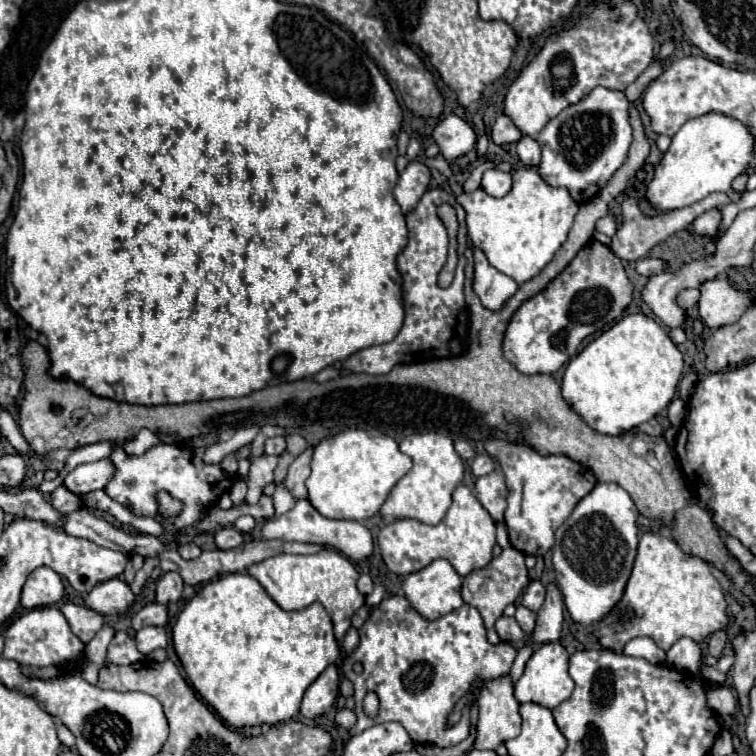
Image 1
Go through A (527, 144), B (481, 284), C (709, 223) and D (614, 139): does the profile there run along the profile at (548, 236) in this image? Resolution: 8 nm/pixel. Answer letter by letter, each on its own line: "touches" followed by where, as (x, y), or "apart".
A: touches (529, 167)
B: touches (495, 267)
C: apart
D: touches (557, 186)

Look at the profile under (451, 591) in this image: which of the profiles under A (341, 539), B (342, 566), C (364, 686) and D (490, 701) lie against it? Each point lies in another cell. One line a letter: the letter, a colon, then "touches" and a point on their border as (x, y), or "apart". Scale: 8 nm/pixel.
A: apart
B: apart
C: touches (421, 614)
D: apart

